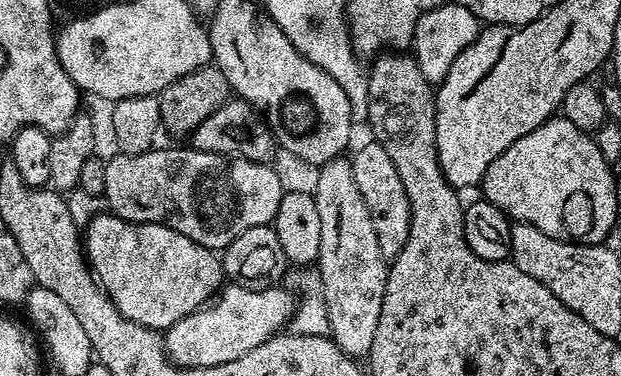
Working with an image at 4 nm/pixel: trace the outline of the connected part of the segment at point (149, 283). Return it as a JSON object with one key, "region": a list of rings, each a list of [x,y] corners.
{"region":[[[104,212],[88,224],[87,230],[85,226],[82,243],[87,265],[90,266],[95,281],[103,287],[117,312],[150,330],[165,332],[173,324],[183,321],[185,316],[198,312],[214,299],[221,286],[219,281],[224,281],[225,278],[223,264],[216,251],[205,248],[189,240],[189,236],[181,236],[181,232],[161,224],[130,222],[110,212]]]}

